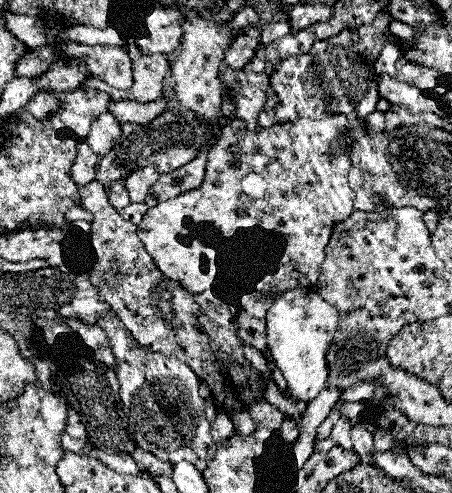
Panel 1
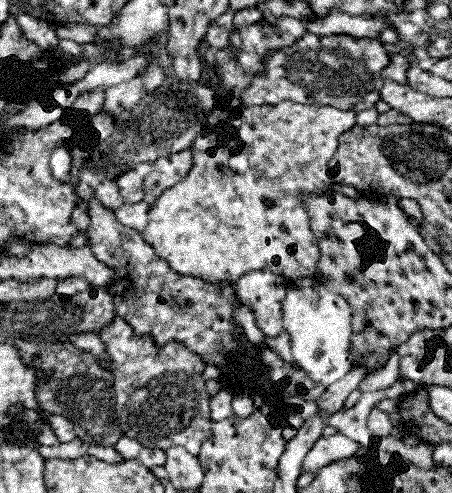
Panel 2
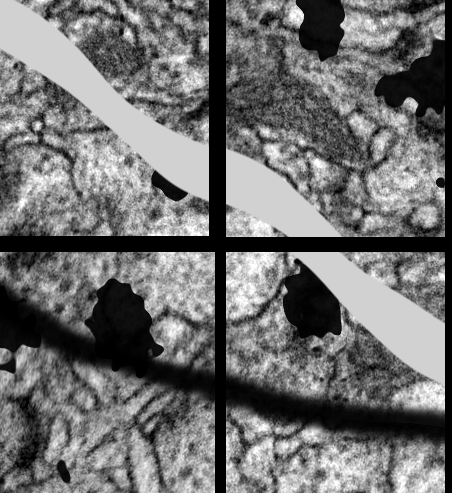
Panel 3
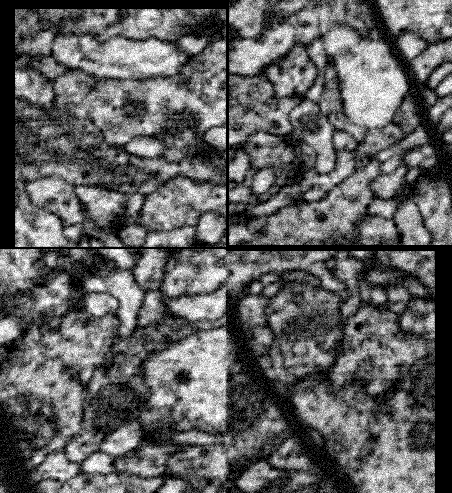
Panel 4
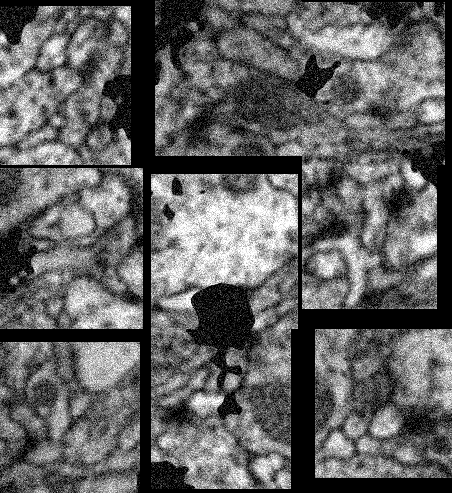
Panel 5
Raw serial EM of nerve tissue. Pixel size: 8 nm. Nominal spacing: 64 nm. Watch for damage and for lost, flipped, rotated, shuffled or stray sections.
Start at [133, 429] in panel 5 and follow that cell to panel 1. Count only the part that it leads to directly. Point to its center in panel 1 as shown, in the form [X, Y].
[317, 470]

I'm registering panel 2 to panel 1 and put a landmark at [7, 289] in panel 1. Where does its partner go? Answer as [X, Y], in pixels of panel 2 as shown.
[16, 318]

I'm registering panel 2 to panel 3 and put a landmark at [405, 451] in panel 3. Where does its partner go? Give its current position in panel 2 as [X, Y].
[29, 469]

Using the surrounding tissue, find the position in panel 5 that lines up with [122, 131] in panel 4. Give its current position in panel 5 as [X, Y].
[340, 109]

